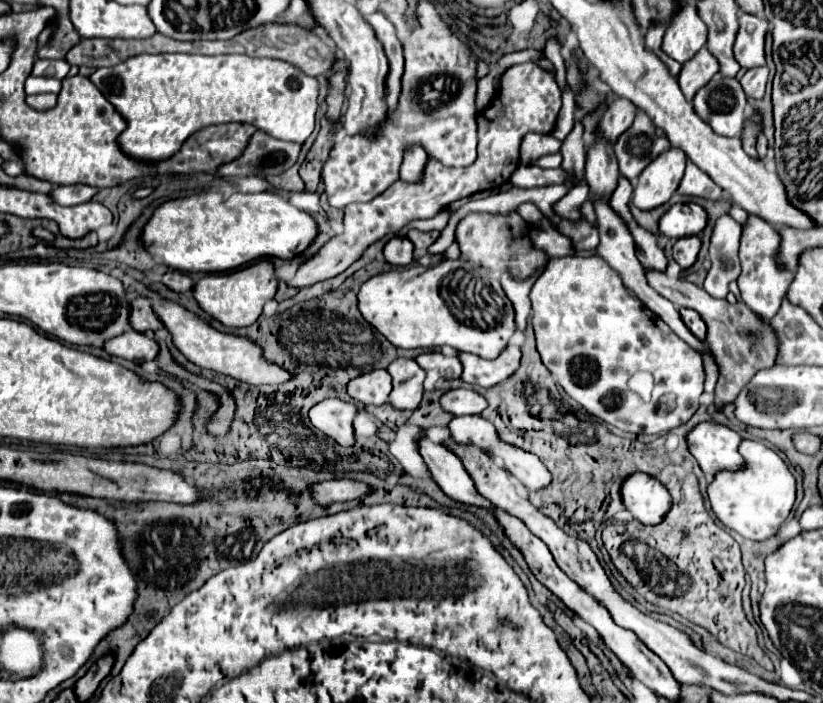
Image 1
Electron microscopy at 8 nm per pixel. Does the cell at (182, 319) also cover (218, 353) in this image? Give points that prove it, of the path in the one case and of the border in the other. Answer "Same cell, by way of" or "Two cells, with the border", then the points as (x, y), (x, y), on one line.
Same cell, by way of (198, 340)

